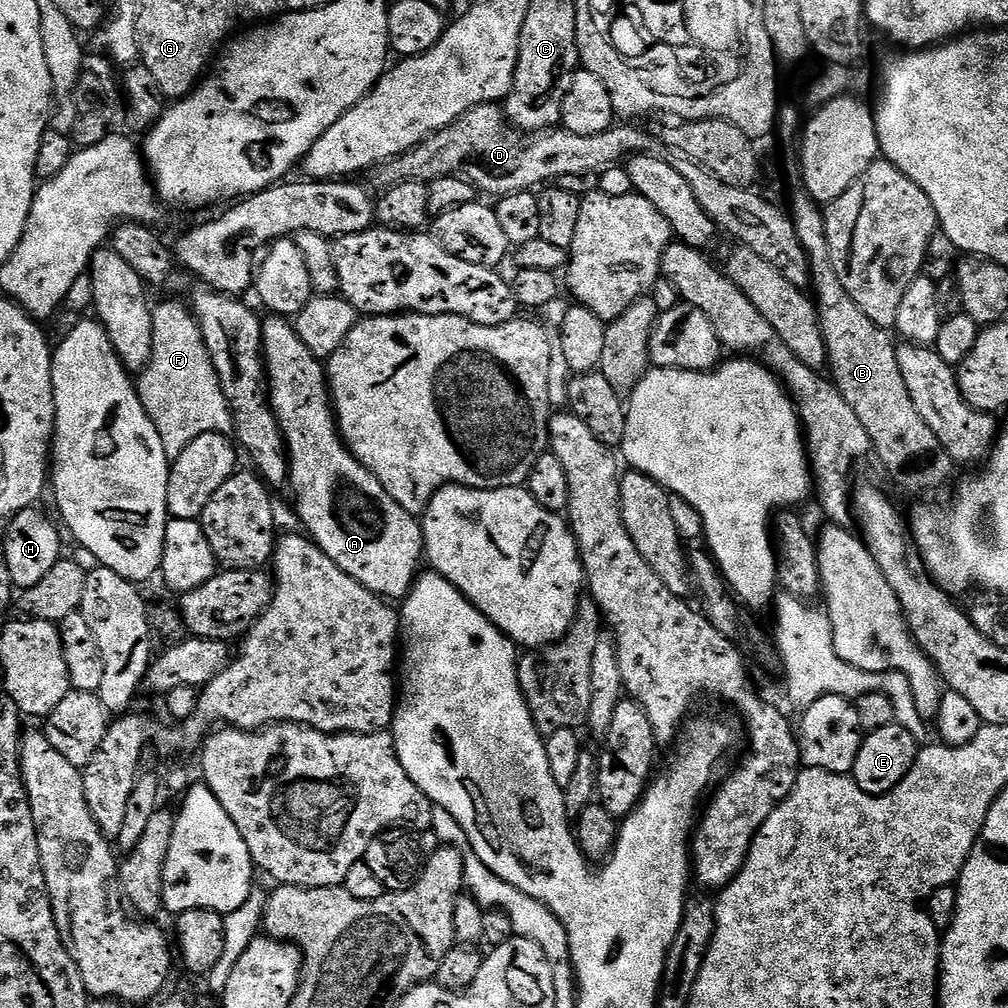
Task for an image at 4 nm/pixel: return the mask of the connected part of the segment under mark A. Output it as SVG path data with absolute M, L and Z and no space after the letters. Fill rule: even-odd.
M275 314L269 315L263 321L264 329L262 330L262 338L264 339L264 362L266 365L266 383L270 393L270 403L276 421L280 424L280 429L284 435L284 442L288 446L288 479L290 481L290 489L296 495L294 507L303 524L303 531L311 538L313 543L324 551L326 558L330 558L330 562L334 562L334 566L338 566L338 570L342 570L350 578L354 578L354 582L358 582L362 586L366 586L366 590L370 590L376 596L383 596L389 602L403 601L404 597L412 590L412 585L416 583L417 576L422 571L422 561L425 559L424 550L424 530L421 521L415 516L411 516L406 510L402 510L402 506L398 506L398 502L394 502L394 498L390 498L390 494L386 494L386 490L382 490L382 482L378 482L378 478L374 478L374 474L370 474L370 470L366 470L366 466L362 466L362 462L358 462L358 458L354 458L354 454L349 450L344 442L343 436L340 435L338 421L334 411L332 402L332 393L328 391L328 374L325 365L314 354L310 354L310 349L306 346L306 342L302 342L302 338L298 338L295 327L285 317Z

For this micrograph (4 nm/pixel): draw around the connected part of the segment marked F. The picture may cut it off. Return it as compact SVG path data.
M156 304L152 310L154 350L150 362L135 381L142 406L162 438L168 460L176 460L182 450L201 434L231 435L233 414L226 402L214 362L206 350L196 317L180 304Z

